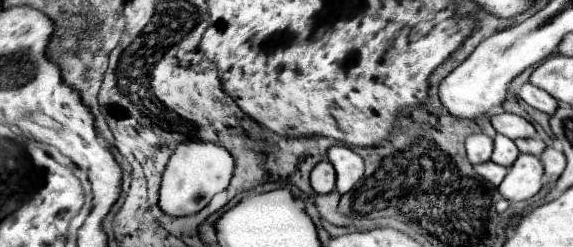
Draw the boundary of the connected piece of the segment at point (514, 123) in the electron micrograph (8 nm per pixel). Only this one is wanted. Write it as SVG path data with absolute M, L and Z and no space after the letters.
M500 113L500 115L492 115L490 121L492 121L492 127L500 135L506 135L510 139L536 137L534 125L530 121L526 121L524 117L518 117L518 115L512 115L512 113Z

